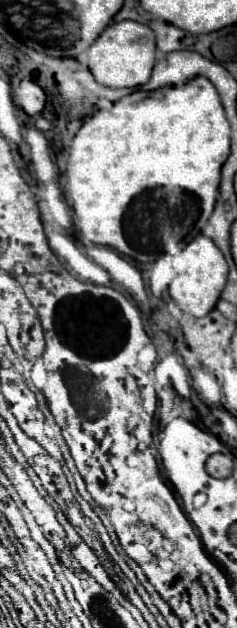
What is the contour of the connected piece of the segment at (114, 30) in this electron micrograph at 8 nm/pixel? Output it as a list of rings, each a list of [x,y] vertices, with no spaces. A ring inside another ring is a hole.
[[[133,20],[109,24],[89,48],[89,70],[95,76],[95,80],[107,88],[135,88],[147,84],[151,78],[153,64],[155,64],[155,34],[149,26]]]

